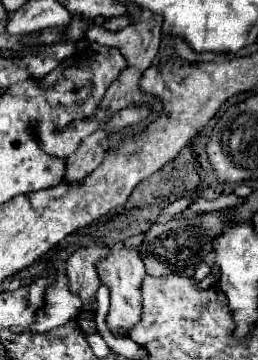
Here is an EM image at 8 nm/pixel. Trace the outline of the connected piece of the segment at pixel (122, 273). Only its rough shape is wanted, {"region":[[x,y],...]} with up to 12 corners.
{"region":[[114,249],[98,263],[110,287],[108,329],[128,337],[140,321],[146,277],[138,249]]}

